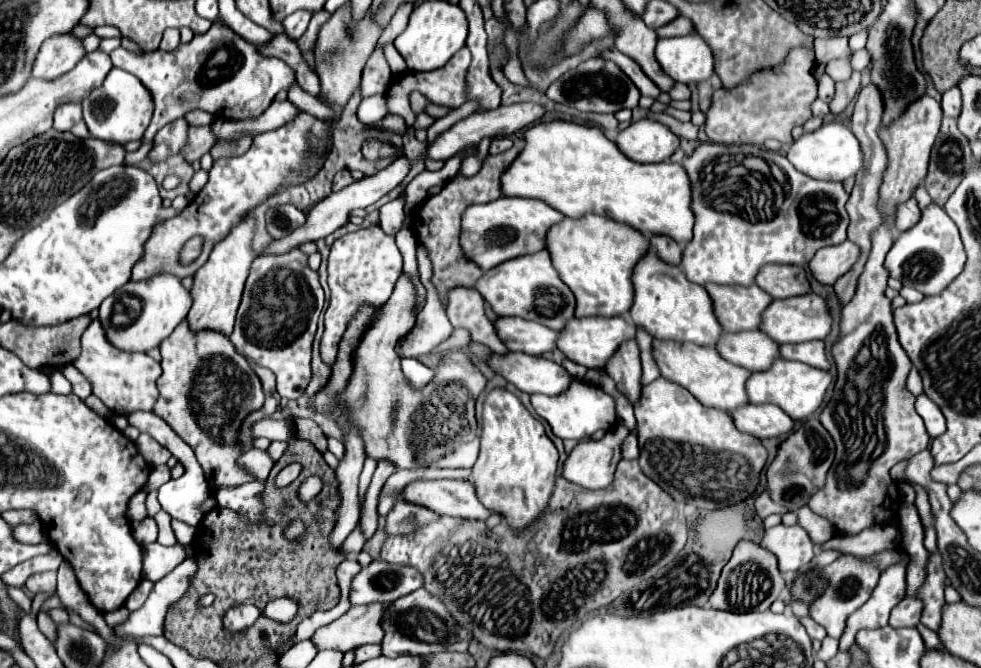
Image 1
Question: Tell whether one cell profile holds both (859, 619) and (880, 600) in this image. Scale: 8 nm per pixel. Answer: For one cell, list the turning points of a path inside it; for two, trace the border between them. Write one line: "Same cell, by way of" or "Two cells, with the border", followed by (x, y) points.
Same cell, by way of (869, 610)

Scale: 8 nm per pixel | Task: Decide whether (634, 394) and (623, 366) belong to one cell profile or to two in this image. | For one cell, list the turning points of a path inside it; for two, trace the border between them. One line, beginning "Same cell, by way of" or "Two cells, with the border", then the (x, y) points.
Same cell, by way of (630, 380)

